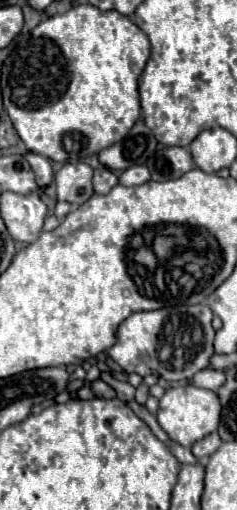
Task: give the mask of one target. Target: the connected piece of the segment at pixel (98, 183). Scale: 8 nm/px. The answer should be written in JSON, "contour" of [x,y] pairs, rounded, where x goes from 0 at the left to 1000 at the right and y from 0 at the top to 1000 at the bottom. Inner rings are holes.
{"contour":[[[426,325],[401,333],[401,349],[392,349],[392,365],[409,380],[451,380],[477,365],[494,361],[494,341],[468,337],[460,329]]]}

